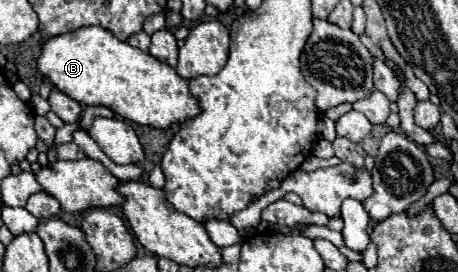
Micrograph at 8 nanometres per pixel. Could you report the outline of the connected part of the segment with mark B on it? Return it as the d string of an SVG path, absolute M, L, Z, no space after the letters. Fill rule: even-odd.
M82 27L72 33L50 37L38 59L40 75L46 75L56 89L80 105L104 105L116 115L138 125L168 129L202 113L200 101L190 93L188 79L180 77L174 67L160 63L150 53L118 41L102 27Z

